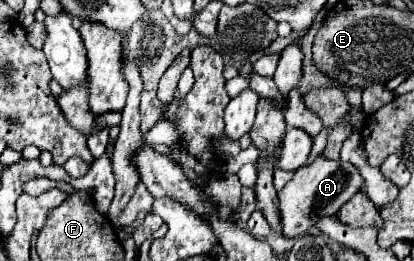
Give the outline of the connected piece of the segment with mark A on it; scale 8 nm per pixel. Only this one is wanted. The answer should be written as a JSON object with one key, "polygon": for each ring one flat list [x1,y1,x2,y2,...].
{"polygon":[[322,155,308,167,300,167,294,171,292,181,278,191,280,197,280,233,286,239,294,239,300,235,306,235,314,229,314,225,324,219,338,213,338,209,360,191,364,185,358,169,352,163,344,161,330,161]]}

